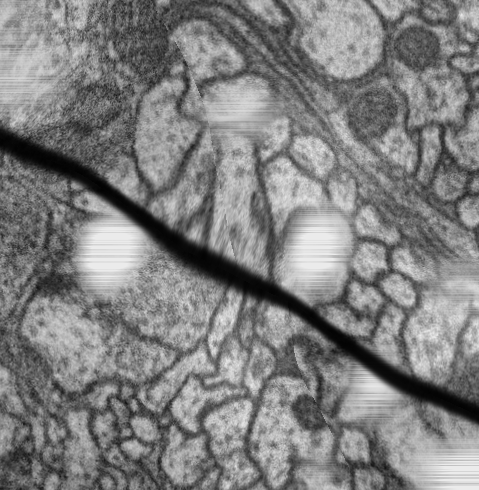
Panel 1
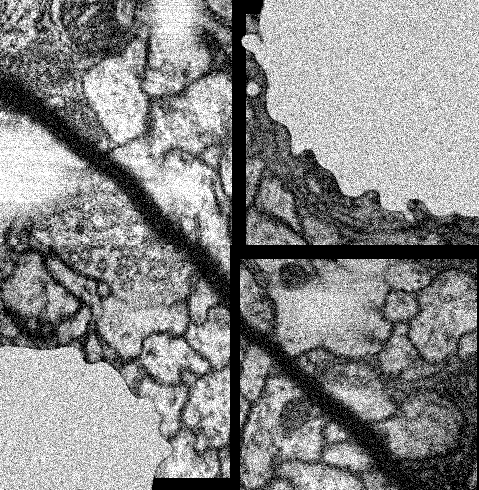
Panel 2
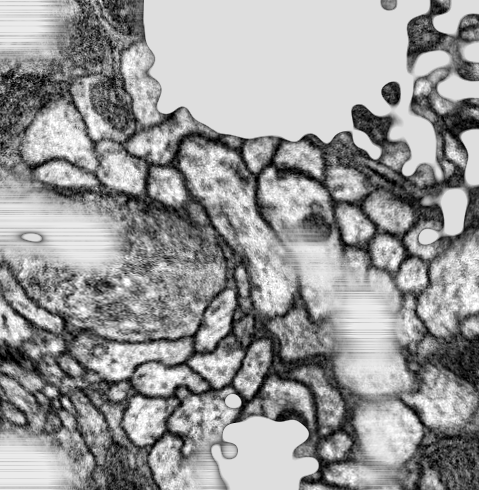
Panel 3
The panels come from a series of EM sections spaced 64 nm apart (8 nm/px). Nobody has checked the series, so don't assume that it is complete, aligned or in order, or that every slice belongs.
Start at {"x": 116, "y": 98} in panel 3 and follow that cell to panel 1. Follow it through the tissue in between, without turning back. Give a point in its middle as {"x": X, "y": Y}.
{"x": 122, "y": 175}

